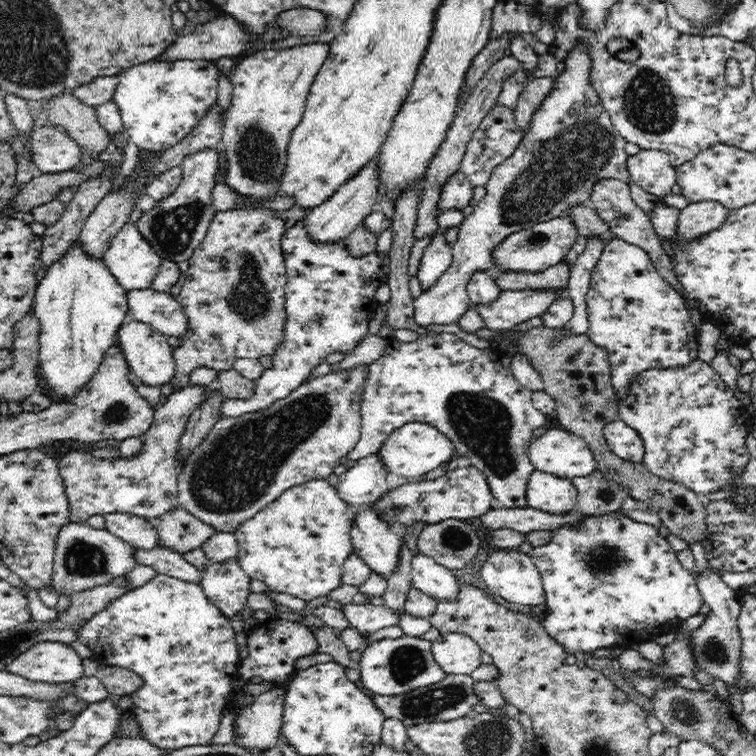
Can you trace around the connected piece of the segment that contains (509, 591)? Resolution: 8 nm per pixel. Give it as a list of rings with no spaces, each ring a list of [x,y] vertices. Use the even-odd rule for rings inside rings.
[[[498,549],[487,557],[481,566],[480,574],[486,582],[487,590],[495,592],[508,603],[523,604],[530,608],[545,603],[541,574],[533,563],[531,555],[524,554],[517,549]]]

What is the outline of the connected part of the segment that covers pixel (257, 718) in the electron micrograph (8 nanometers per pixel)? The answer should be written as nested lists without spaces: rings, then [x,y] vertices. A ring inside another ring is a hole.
[[[274,686],[270,692],[255,696],[256,702],[246,706],[236,718],[236,732],[238,748],[251,754],[258,754],[260,750],[271,751],[278,747],[278,734],[281,733],[284,714],[285,688]]]

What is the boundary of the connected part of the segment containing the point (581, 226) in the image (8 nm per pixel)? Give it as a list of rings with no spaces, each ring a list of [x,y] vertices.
[[[589,203],[576,204],[574,208],[567,210],[564,215],[571,216],[576,230],[586,238],[600,237],[604,240],[615,238],[608,225],[598,216],[596,210]]]

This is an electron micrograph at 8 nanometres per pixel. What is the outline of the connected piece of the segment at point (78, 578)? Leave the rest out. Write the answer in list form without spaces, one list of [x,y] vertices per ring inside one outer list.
[[[84,523],[65,524],[56,538],[54,574],[52,584],[60,595],[82,592],[106,584],[112,579],[127,575],[137,564],[135,550],[131,544],[120,540],[104,529],[92,528]]]

